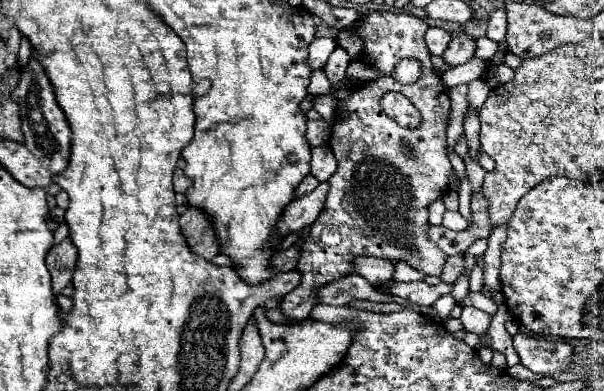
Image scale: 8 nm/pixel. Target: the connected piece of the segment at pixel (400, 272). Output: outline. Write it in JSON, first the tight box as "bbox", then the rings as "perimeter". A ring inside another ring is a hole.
{"bbox":[395,262,425,282],"perimeter":[[[395,262],[395,282],[421,282],[425,276],[405,262]]]}

